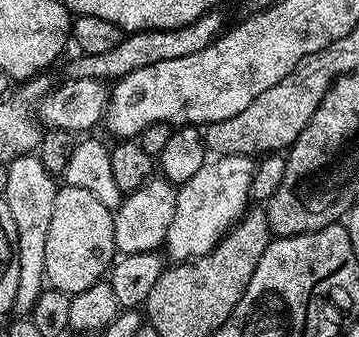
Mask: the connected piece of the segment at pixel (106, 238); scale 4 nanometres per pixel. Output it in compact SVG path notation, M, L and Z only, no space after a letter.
M60 186L53 197L53 217L49 220L49 237L45 240L45 279L56 291L64 291L69 296L89 289L89 285L100 282L110 272L117 252L113 241L115 216L112 208L101 205L93 193L86 189Z

